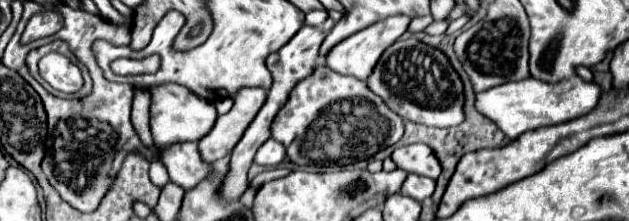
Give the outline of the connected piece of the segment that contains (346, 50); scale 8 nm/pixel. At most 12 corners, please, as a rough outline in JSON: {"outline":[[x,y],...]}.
{"outline":[[407,16],[375,22],[327,52],[339,74],[365,80],[407,30]]}

